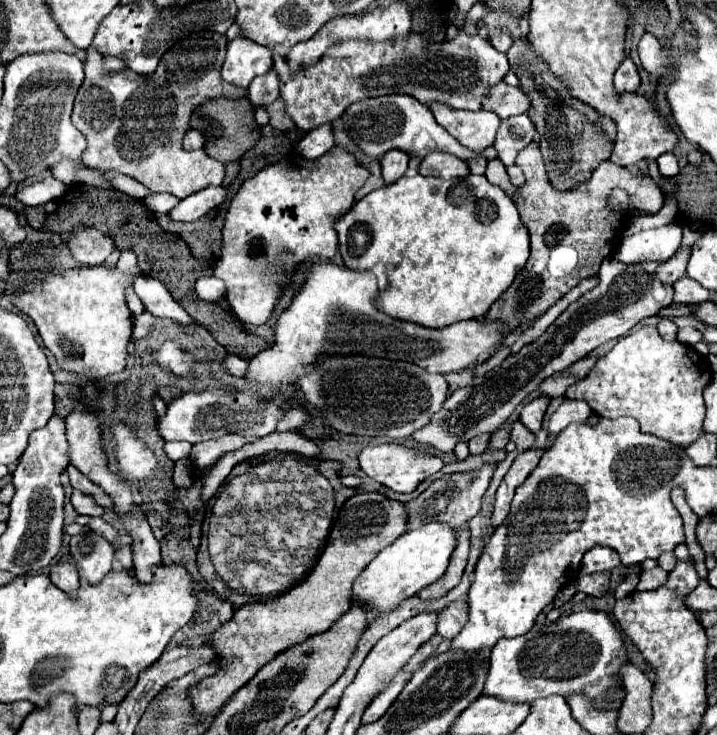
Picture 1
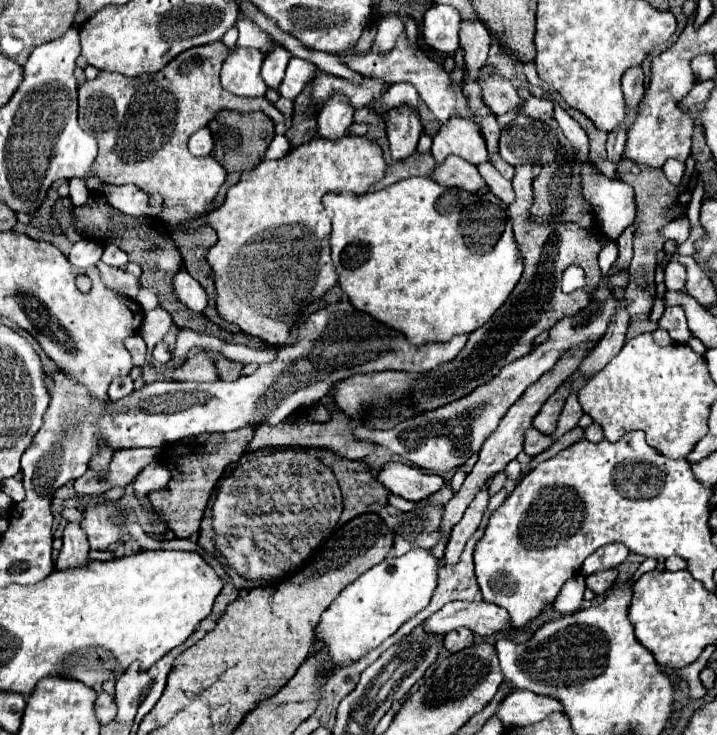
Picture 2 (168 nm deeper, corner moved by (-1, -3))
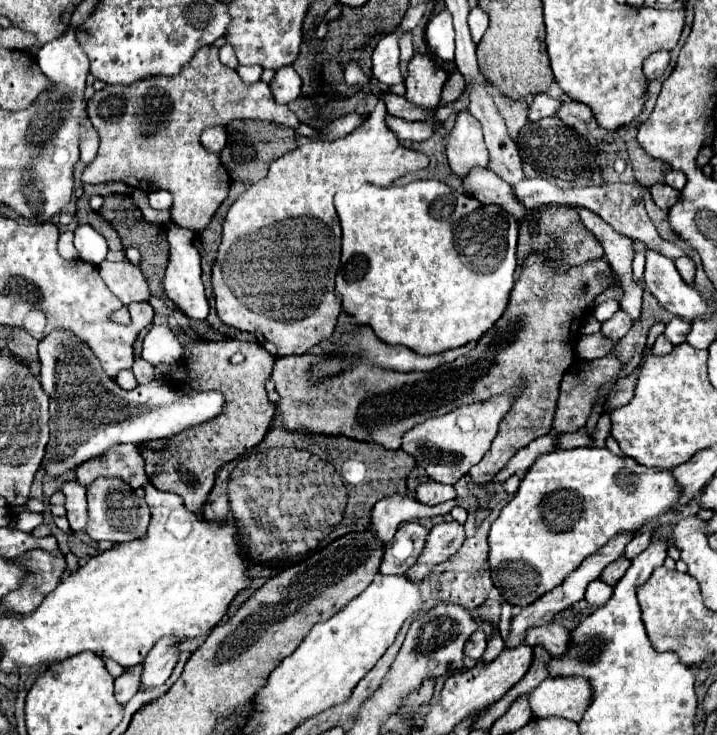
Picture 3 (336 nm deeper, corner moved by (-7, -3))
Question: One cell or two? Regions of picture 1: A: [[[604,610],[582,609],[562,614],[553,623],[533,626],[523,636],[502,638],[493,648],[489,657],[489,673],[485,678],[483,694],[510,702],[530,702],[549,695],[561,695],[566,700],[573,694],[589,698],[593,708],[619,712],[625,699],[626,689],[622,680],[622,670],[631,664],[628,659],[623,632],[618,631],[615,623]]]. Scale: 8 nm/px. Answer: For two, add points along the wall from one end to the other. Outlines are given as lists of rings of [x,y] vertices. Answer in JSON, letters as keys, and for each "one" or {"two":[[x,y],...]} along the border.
{"A":"one"}

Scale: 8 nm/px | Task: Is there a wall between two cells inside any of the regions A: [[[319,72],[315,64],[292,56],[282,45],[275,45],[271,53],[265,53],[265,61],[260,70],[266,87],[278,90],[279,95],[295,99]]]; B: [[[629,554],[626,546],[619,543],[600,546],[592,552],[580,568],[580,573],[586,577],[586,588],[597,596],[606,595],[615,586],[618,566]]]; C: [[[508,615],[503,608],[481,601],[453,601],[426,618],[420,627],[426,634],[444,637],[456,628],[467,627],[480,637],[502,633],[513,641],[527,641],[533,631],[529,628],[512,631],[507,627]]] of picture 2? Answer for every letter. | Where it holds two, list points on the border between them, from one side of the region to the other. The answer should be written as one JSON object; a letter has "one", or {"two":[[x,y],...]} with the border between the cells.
{"A":{"two":[[292,56],[286,63],[284,75],[278,89]]},"B":{"two":[[616,569],[613,567],[602,569],[585,576]]},"C":"one"}

